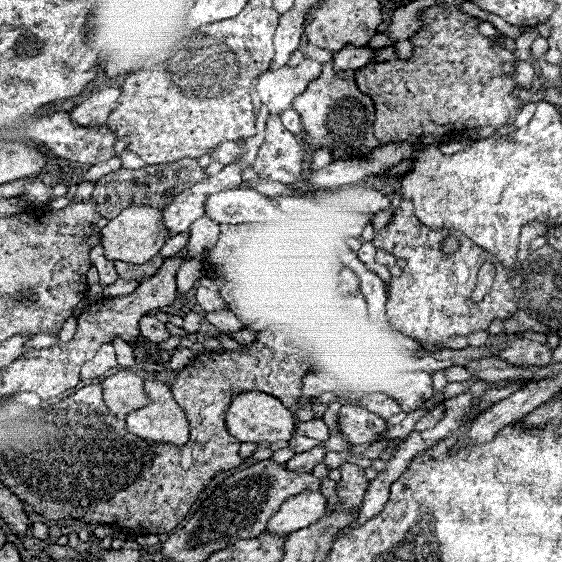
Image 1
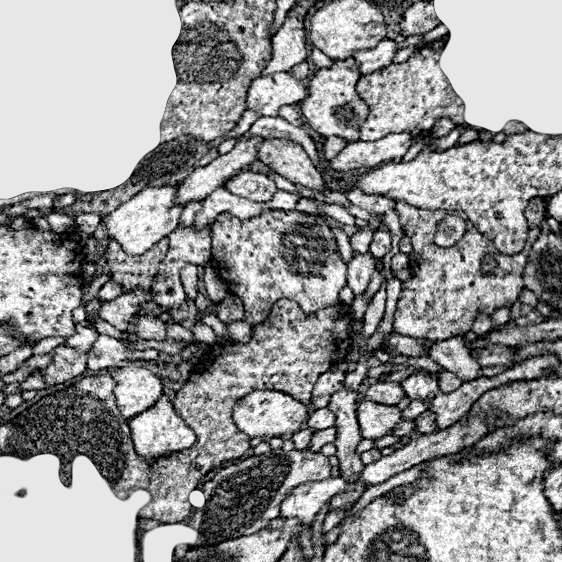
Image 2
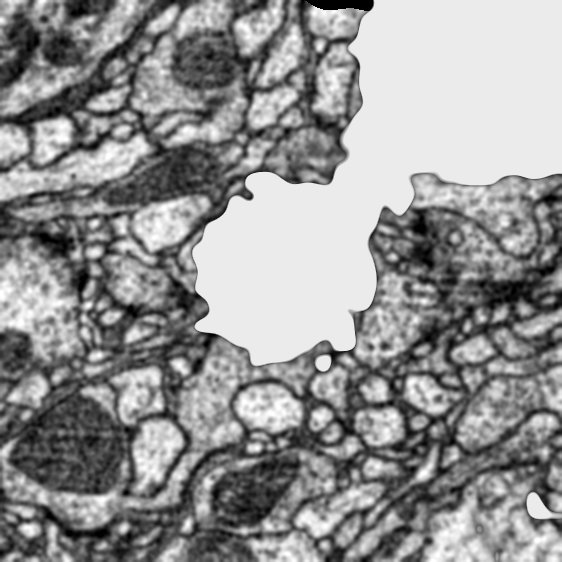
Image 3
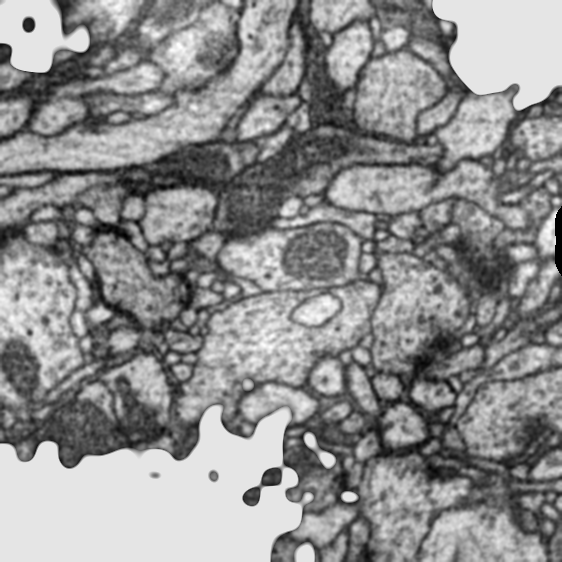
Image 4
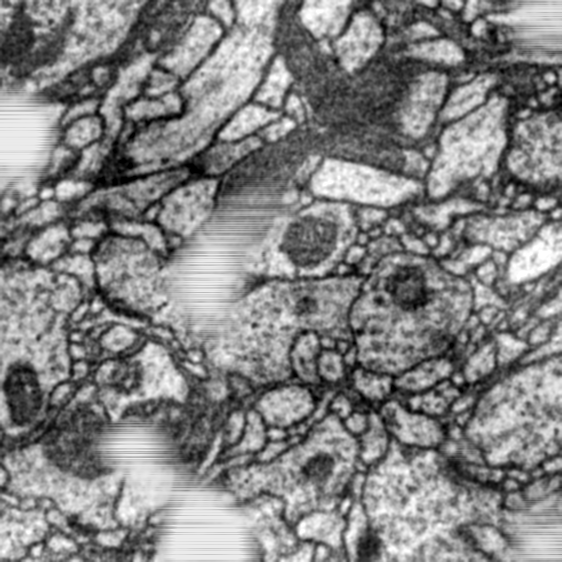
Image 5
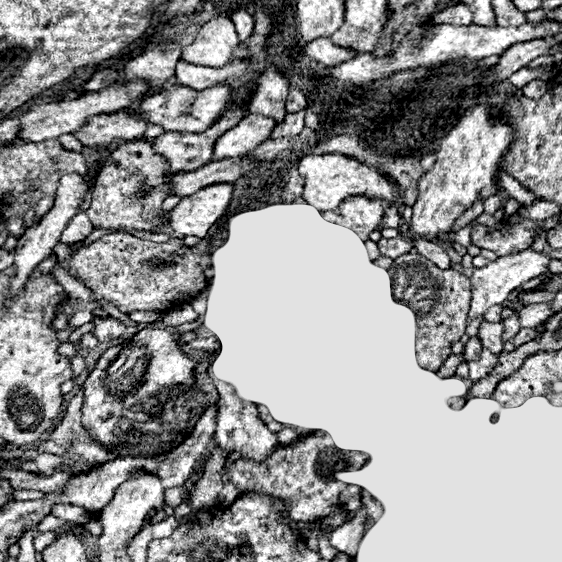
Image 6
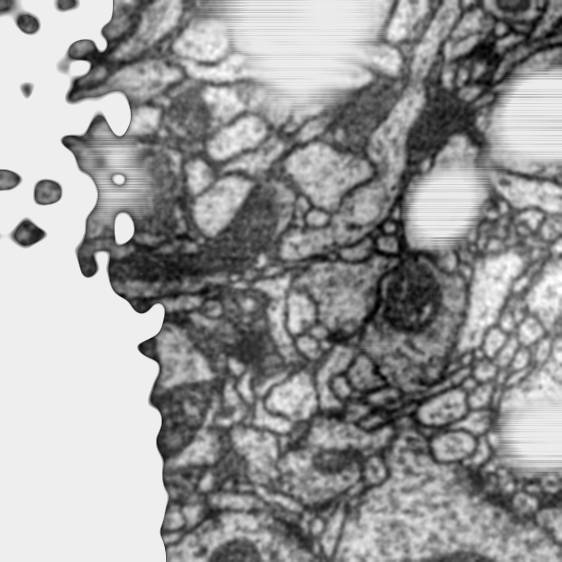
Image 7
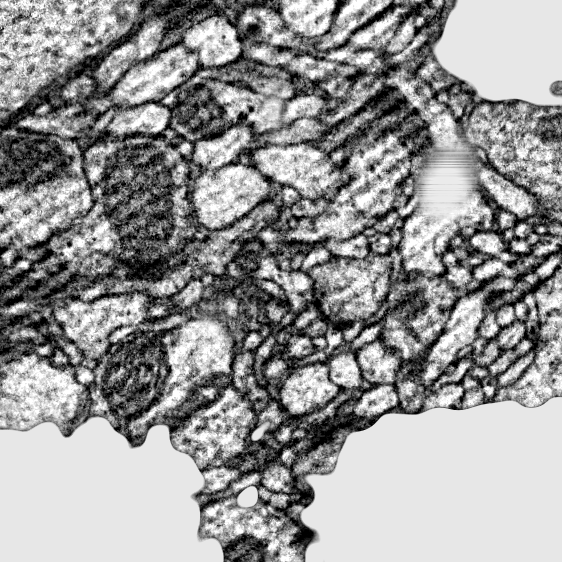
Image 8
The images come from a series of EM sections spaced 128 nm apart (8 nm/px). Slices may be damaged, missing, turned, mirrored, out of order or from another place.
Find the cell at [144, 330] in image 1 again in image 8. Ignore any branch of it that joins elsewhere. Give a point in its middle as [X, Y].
[89, 324]

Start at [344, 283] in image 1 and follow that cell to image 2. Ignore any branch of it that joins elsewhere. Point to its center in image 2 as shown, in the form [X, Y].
[344, 241]

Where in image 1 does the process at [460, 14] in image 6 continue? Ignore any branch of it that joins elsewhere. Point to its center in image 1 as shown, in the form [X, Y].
[353, 58]

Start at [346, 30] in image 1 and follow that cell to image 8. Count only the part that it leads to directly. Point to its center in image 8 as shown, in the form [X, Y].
[307, 11]

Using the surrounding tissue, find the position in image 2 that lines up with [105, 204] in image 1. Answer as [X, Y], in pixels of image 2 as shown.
[100, 200]

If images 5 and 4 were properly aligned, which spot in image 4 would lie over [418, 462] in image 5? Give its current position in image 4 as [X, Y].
[415, 462]

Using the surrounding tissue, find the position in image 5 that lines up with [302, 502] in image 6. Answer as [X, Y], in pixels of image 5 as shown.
[306, 501]

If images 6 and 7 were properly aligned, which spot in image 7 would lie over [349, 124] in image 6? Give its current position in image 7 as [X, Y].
[361, 121]

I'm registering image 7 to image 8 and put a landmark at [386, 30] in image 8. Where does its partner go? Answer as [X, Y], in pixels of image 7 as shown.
[393, 30]

